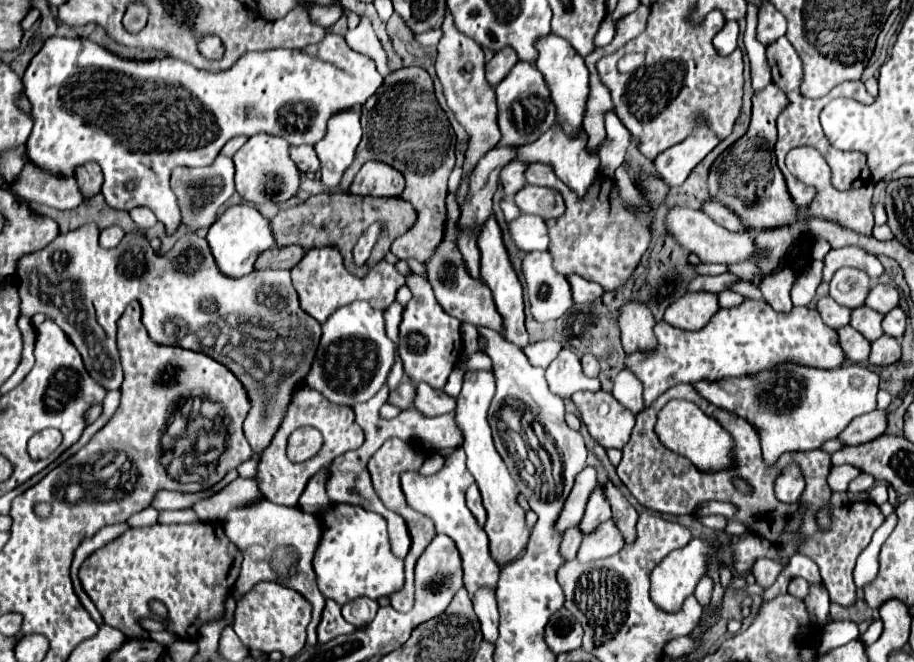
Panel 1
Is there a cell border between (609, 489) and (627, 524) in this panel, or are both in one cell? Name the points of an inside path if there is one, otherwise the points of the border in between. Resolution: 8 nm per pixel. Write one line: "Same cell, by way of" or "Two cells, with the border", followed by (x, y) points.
Same cell, by way of (620, 507)

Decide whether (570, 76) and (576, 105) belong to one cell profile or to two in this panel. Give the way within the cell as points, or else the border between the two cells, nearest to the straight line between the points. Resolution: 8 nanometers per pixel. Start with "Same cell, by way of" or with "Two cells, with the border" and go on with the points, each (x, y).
Same cell, by way of (566, 91)

